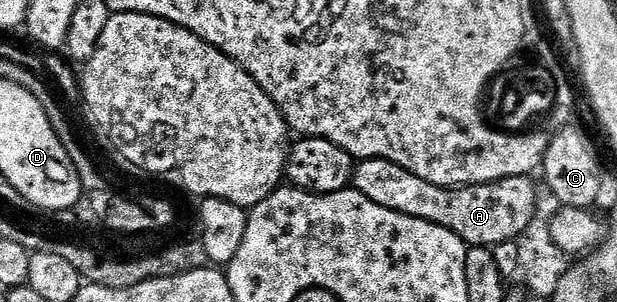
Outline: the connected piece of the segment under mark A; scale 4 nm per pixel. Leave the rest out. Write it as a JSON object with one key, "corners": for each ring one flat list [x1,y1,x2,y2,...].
{"corners":[[386,159,361,160,355,166,352,185,366,199,378,203,378,207,390,207,402,215,410,215,418,219,426,219,435,225,454,231,469,247,493,247,507,241,515,242,537,220,536,217,536,185,531,176,511,177,501,181,491,181,485,185,461,185,454,189,438,187,434,183,426,183,426,179,418,179,418,175,410,175,398,163,390,163]]}

